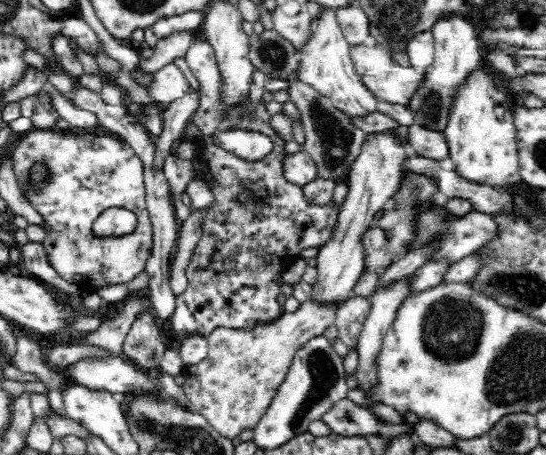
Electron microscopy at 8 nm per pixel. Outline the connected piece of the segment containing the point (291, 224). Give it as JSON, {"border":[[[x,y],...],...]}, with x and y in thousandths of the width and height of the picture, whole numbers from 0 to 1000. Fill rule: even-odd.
{"border":[[[368,86],[353,90],[342,121],[339,123],[352,165],[363,178],[361,220],[363,235],[350,257],[350,268],[363,279],[370,292],[359,310],[353,310],[361,338],[357,349],[364,358],[375,358],[375,380],[383,385],[377,402],[388,422],[388,442],[370,462],[368,519],[361,530],[361,543],[341,587],[344,626],[341,635],[322,653],[322,675],[315,690],[313,710],[319,727],[344,732],[344,736],[366,736],[374,743],[385,741],[385,732],[396,721],[418,723],[465,723],[469,714],[487,712],[509,701],[520,690],[518,670],[509,668],[507,653],[516,635],[516,600],[527,587],[527,574],[549,569],[549,556],[560,547],[590,547],[612,521],[619,477],[626,464],[626,446],[615,444],[612,433],[597,451],[577,451],[557,437],[557,415],[546,411],[538,400],[524,396],[520,382],[520,349],[524,336],[524,310],[502,288],[502,257],[491,248],[487,226],[473,222],[465,240],[447,244],[443,253],[421,253],[421,240],[447,240],[462,231],[456,202],[451,202],[438,220],[419,235],[407,211],[407,158],[403,141],[396,132],[394,110]],[[399,281],[465,281],[476,286],[502,308],[502,327],[474,352],[443,347],[429,334],[407,325],[392,312],[392,290]]]}

